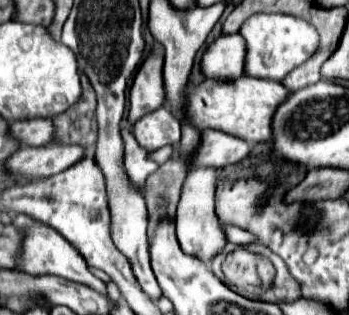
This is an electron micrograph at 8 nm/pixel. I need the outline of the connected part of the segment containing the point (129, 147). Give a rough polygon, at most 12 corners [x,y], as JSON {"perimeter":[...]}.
{"perimeter":[[121,128],[125,164],[131,180],[143,190],[147,176],[157,164],[133,134]]}

